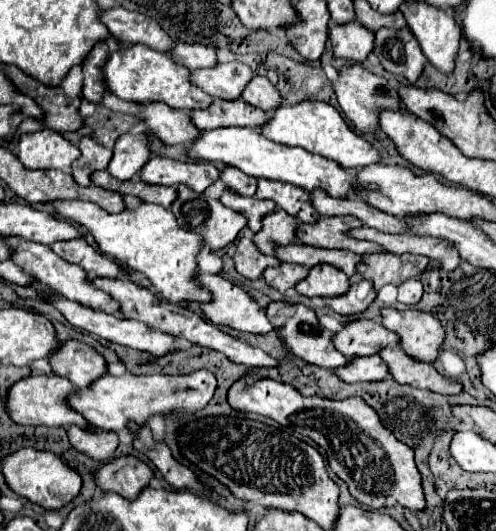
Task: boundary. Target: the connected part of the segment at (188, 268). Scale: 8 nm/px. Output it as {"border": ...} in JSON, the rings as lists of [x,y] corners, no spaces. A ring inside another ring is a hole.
{"border":[[[51,201],[49,205],[53,205],[63,219],[85,227],[95,237],[101,253],[113,257],[131,271],[143,273],[163,299],[173,303],[211,299],[207,291],[195,283],[195,257],[201,249],[201,239],[199,235],[181,229],[175,223],[175,217],[171,217],[169,209],[153,203],[141,203],[135,209],[123,209],[121,213],[111,215],[99,205],[85,201]]]}

